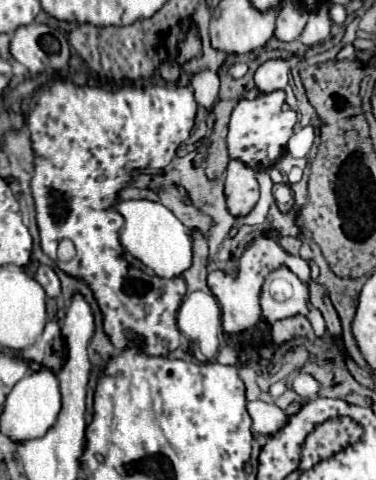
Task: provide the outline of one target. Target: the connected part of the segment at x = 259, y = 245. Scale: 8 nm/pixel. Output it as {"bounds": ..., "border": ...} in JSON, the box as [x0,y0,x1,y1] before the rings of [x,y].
{"bounds":[207,237,309,349],"border":[[[255,237],[243,251],[243,255],[239,257],[239,267],[237,267],[237,275],[229,275],[223,271],[211,271],[207,275],[207,283],[211,293],[217,297],[219,307],[221,307],[221,321],[223,321],[223,333],[235,341],[239,341],[241,347],[255,347],[259,349],[263,345],[263,339],[269,335],[271,327],[267,321],[263,321],[261,317],[261,305],[259,305],[259,297],[261,297],[261,285],[265,281],[265,277],[279,269],[279,267],[287,267],[291,269],[303,283],[307,283],[309,277],[309,265],[307,261],[303,261],[301,257],[295,257],[291,253],[287,253],[275,239],[271,237]]]}

